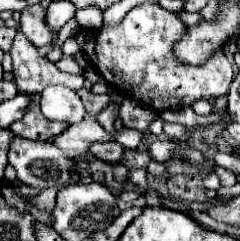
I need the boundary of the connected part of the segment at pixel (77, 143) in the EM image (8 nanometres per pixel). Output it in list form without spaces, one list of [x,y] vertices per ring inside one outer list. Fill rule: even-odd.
[[[86,116],[82,124],[68,126],[60,136],[54,136],[48,142],[62,148],[64,152],[86,152],[90,140],[112,140],[94,116]]]

